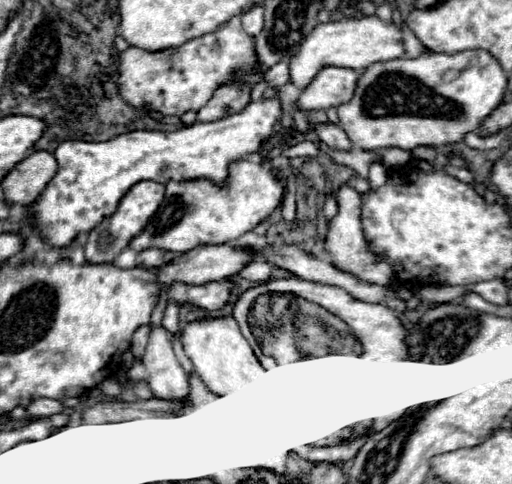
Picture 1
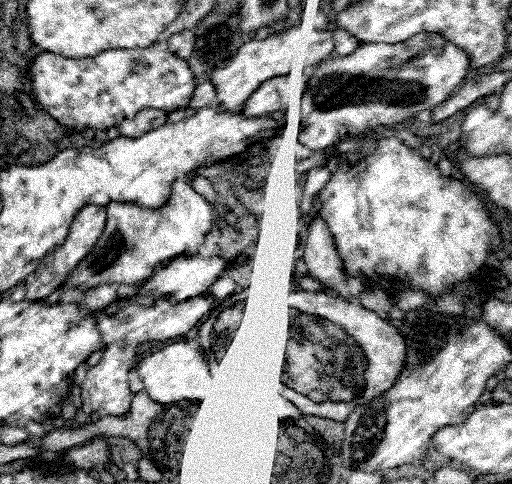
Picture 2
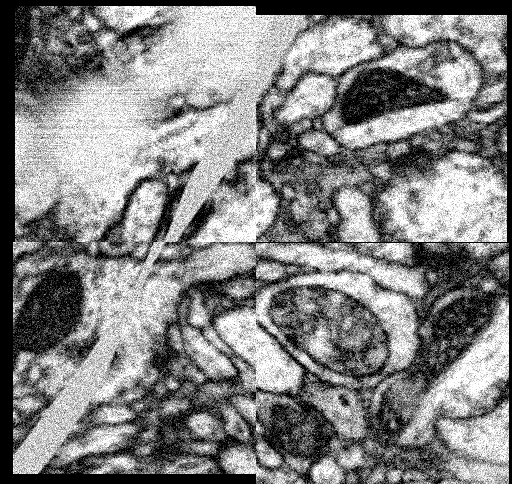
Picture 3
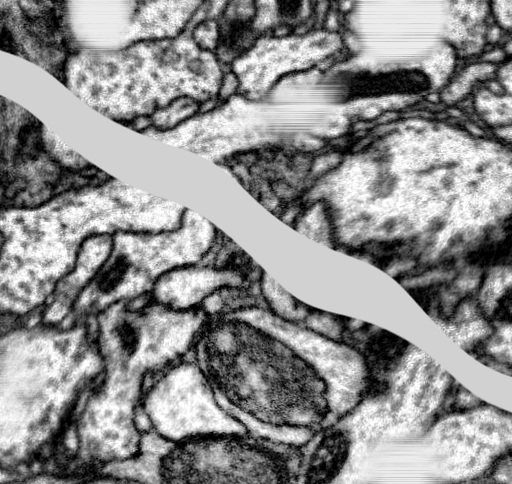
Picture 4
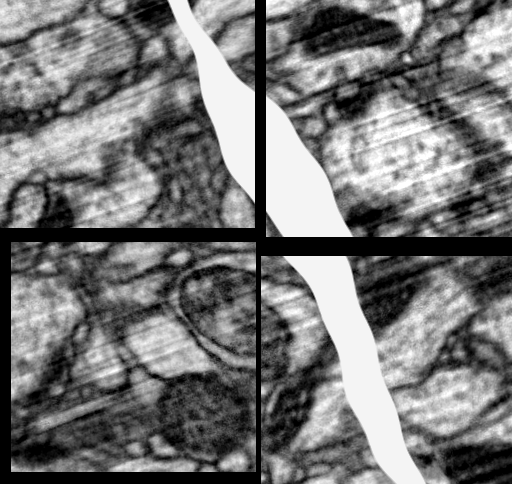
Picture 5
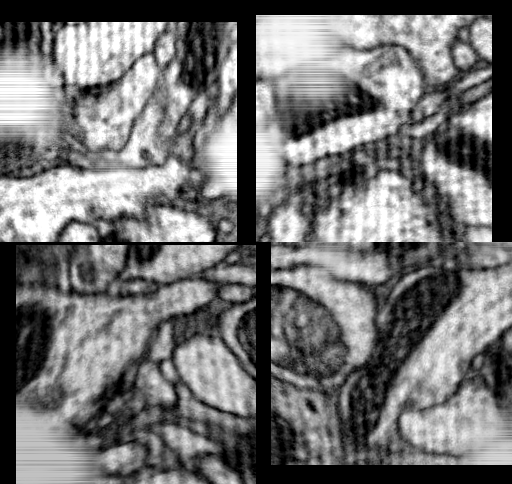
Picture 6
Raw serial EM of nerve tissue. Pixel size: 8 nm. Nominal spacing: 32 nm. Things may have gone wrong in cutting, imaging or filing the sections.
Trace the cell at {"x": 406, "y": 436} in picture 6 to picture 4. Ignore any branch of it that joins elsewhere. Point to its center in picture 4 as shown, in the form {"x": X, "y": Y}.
{"x": 458, "y": 446}

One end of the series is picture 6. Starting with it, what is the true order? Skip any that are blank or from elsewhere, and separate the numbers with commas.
6, 3, 1, 5, 2, 4

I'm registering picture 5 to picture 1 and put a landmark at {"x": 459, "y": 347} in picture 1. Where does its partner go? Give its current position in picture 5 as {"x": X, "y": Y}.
{"x": 403, "y": 302}

